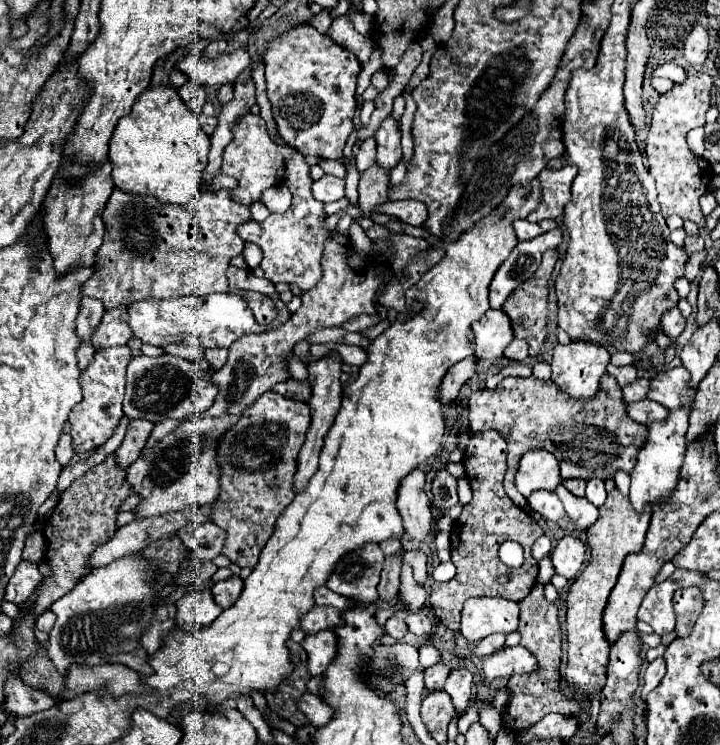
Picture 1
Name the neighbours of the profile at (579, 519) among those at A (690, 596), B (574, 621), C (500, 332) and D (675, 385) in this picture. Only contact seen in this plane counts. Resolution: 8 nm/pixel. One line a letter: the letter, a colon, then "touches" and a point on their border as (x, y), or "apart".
A: apart
B: touches (595, 522)
C: apart
D: apart

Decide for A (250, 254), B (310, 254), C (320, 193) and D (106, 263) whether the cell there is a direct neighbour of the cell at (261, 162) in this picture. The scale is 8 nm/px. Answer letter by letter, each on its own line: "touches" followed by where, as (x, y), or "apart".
A: apart
B: touches (284, 171)
C: apart
D: touches (231, 140)

